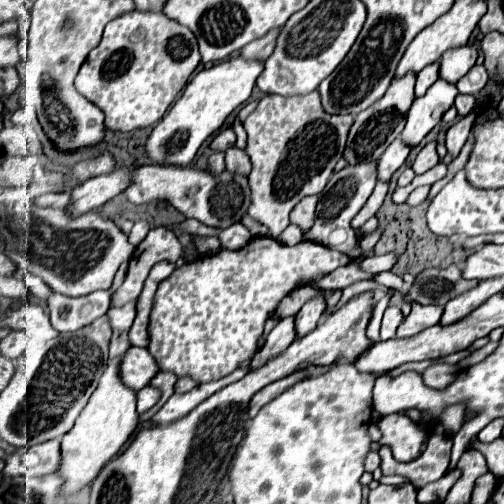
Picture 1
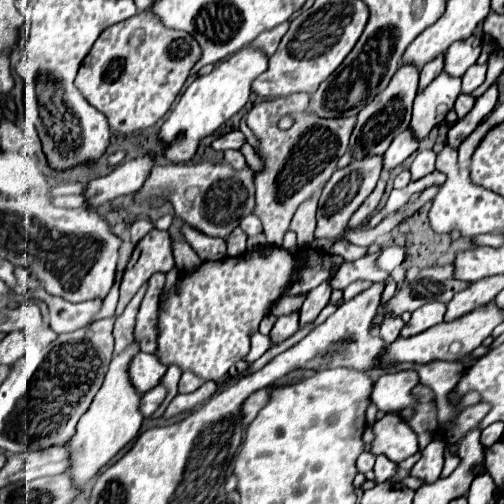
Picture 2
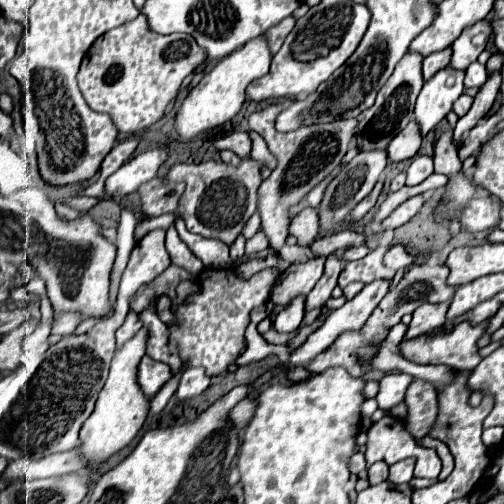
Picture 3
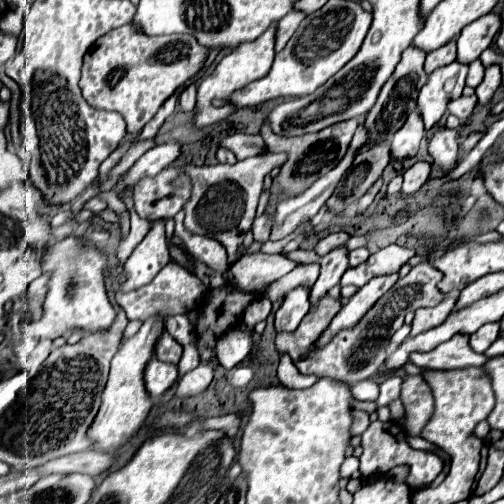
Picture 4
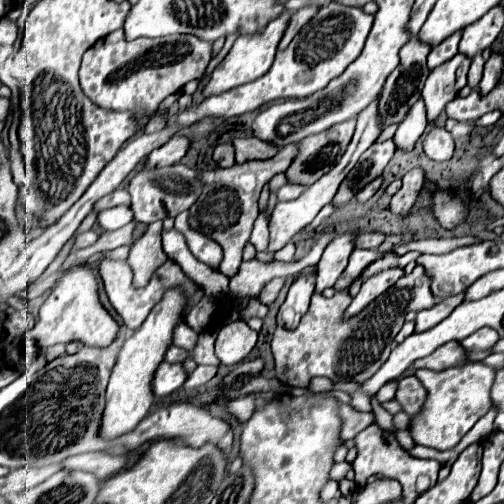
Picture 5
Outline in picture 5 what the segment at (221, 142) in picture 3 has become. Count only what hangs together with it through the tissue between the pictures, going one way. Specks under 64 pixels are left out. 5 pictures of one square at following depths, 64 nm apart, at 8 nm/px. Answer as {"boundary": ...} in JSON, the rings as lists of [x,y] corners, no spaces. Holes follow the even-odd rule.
{"boundary":[[[246,136],[246,138],[232,138],[232,146],[236,150],[236,162],[242,164],[246,160],[264,160],[272,158],[276,150],[272,144],[266,144],[264,140],[256,136]]]}

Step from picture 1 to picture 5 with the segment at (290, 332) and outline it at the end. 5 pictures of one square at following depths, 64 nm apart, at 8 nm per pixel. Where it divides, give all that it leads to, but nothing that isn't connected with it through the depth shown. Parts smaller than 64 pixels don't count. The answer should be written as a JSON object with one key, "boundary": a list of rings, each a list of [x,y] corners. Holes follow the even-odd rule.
{"boundary":[[[314,276],[294,280],[284,304],[278,310],[278,316],[276,316],[278,326],[294,330],[298,326],[300,318],[306,314],[312,294],[314,294]]]}

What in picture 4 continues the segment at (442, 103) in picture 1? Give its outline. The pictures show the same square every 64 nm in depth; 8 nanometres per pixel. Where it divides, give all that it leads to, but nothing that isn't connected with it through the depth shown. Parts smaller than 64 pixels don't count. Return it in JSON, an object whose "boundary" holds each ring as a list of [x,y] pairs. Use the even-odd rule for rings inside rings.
{"boundary":[[[452,62],[428,76],[428,82],[418,96],[418,110],[422,114],[426,130],[430,130],[442,118],[450,100],[462,96],[466,72],[468,66]]]}

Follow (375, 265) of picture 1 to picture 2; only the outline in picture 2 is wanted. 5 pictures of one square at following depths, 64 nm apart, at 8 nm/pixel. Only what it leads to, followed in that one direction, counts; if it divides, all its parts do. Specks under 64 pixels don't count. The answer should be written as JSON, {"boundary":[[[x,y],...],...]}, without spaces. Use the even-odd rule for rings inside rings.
{"boundary":[[[391,246],[382,250],[380,257],[377,259],[377,266],[391,273],[397,266],[401,265],[406,258],[406,252],[399,246]]]}

